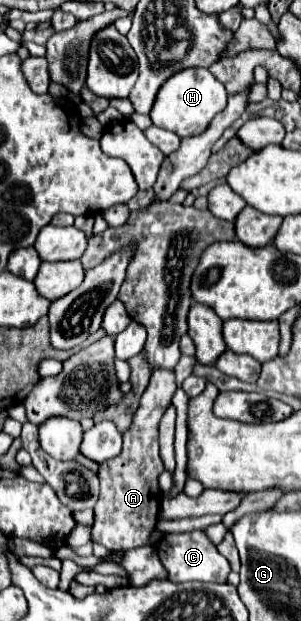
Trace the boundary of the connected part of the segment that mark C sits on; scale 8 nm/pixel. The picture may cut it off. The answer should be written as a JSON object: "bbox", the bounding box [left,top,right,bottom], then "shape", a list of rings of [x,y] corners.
{"bbox":[155,530,231,582],"shape":[[[193,530],[193,532],[181,532],[181,534],[167,534],[165,540],[161,540],[155,546],[161,564],[169,572],[171,582],[189,582],[189,580],[199,580],[199,582],[227,582],[227,576],[231,572],[229,562],[219,554],[219,550],[209,542],[203,530]]]}

